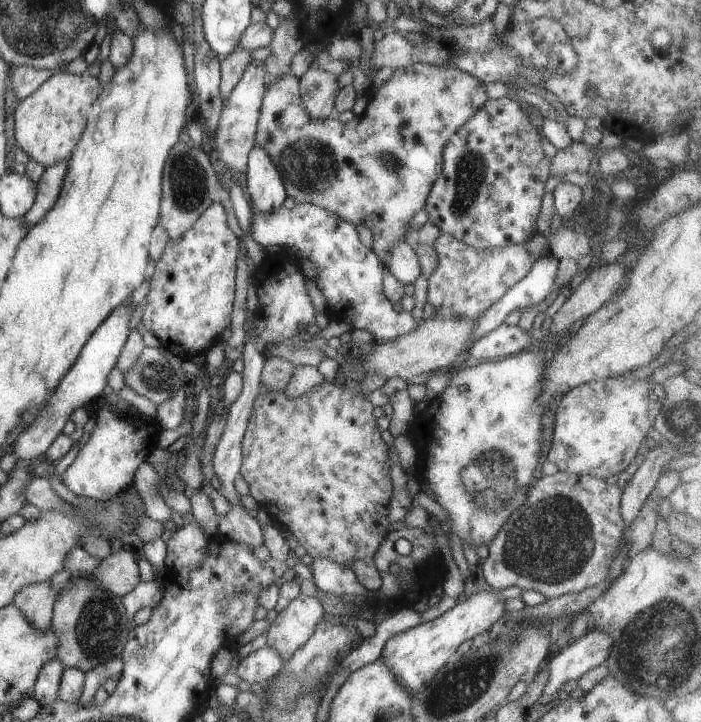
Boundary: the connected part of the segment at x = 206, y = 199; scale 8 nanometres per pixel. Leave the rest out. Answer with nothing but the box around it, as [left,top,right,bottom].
[158,142,229,241]

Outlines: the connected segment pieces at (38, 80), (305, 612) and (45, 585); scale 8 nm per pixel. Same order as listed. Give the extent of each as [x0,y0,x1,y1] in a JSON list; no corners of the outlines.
[[6,65,51,102],[267,594,324,661],[12,581,55,633]]

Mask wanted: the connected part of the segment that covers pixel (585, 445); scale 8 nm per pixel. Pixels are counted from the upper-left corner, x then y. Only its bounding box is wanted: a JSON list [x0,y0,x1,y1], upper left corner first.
[547,376,664,479]

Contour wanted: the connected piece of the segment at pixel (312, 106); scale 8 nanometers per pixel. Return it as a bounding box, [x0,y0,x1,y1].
[298,69,338,121]

